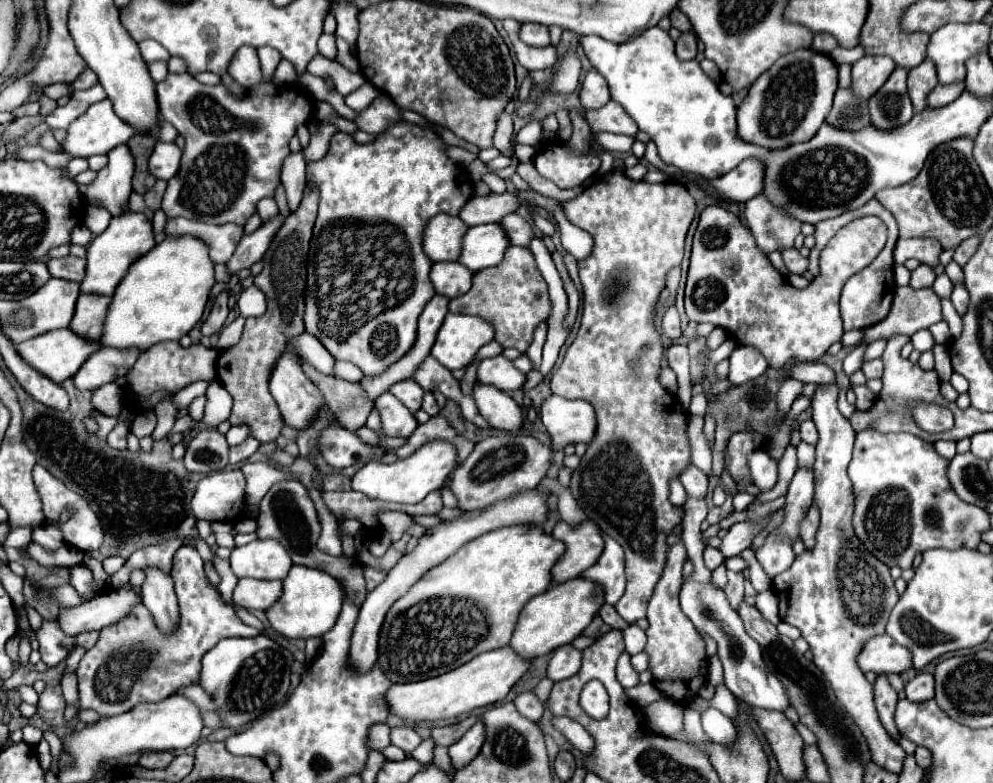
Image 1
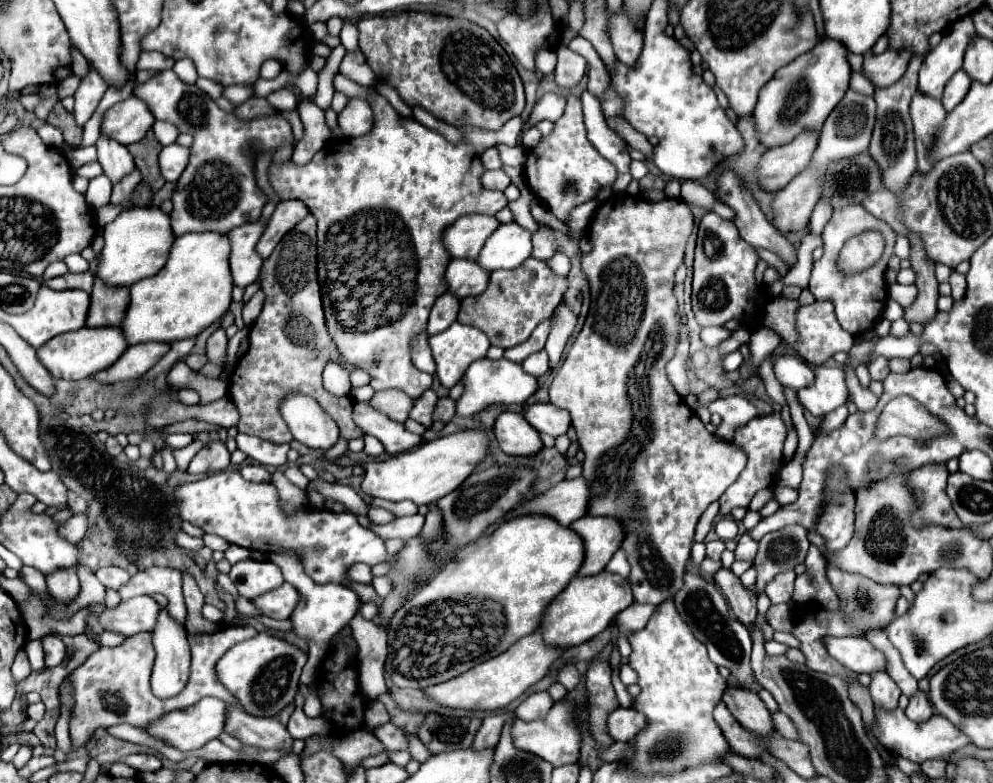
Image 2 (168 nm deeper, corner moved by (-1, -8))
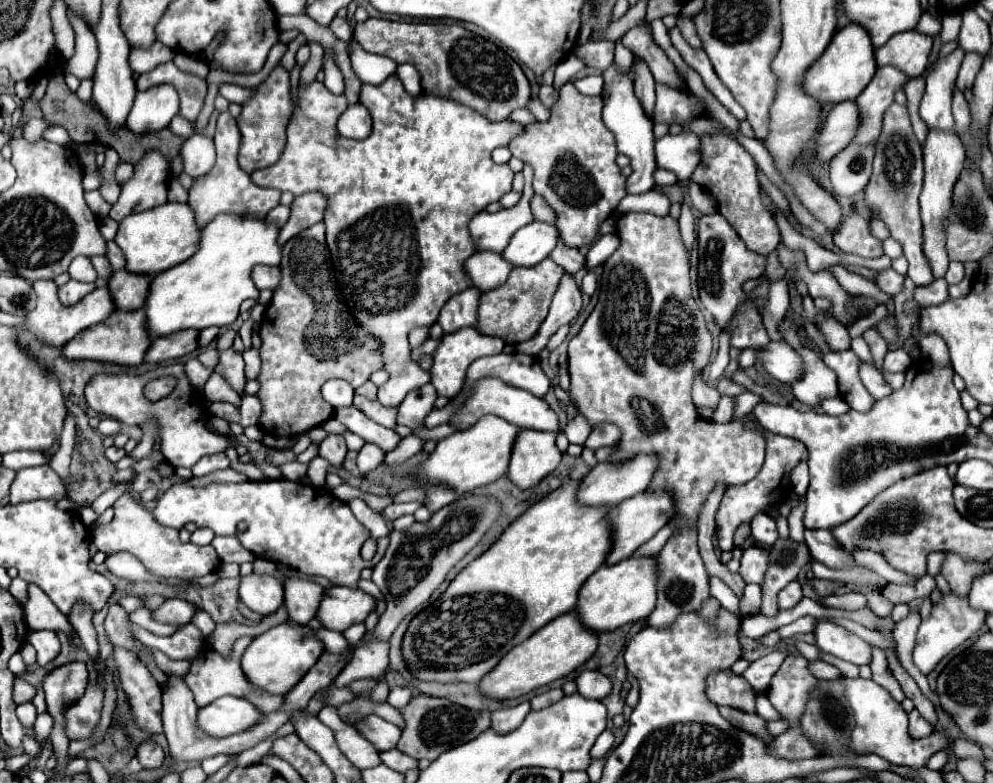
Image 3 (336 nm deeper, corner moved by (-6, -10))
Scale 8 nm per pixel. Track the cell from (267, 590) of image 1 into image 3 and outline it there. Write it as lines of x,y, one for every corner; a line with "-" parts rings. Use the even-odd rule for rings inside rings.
287,579
285,581
285,609
289,617
301,625
307,625
321,603
325,589
311,581

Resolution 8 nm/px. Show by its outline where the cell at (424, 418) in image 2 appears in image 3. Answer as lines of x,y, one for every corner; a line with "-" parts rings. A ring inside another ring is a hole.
431,383
413,389
403,403
397,407
399,415
397,415
397,423
399,425
407,425
409,429
421,429
425,427
425,417
433,411
435,407
435,399
437,399
437,391

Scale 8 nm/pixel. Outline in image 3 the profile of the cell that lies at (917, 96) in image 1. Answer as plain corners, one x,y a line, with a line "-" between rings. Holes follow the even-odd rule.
929,129
927,139
923,145
923,159
925,159
925,179
923,179
923,191
919,197
921,207
921,221
923,221
923,237
925,237
925,255
929,259
929,265
935,273
935,279
945,277
949,259
945,253
945,235
943,235
943,219
949,213
951,207
951,189
955,185
955,177
959,177
965,161
965,149
959,143
959,137
953,131
943,129

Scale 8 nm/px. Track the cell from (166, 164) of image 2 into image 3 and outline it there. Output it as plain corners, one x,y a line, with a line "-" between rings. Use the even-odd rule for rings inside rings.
203,135
189,137
181,145
179,155
183,159
183,173
187,173
191,177
199,177
199,175
207,173
207,169
211,169
211,165
215,163
213,141

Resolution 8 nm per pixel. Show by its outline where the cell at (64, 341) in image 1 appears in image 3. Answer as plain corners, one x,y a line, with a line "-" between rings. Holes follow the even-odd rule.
143,309
139,311
113,311
105,321
81,331
69,343
61,347
61,355
67,361
99,361
99,363
115,363
121,367
137,367
143,361
143,353
147,351
147,329
143,329

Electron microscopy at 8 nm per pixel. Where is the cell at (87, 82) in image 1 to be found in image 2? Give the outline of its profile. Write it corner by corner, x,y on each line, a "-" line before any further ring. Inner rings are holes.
74,43
70,45
70,55
72,55
72,73
82,79
86,75
86,71
88,71
88,63
86,63
84,55
74,47

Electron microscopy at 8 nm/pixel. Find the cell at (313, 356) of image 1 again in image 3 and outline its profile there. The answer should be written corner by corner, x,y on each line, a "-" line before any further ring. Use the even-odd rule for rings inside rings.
329,379
321,387
323,399
333,407
349,407
353,405
353,387
343,379

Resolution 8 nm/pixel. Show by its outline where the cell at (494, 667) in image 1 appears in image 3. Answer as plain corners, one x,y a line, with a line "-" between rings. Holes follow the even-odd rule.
575,611
565,613
551,623
547,623
543,629
533,633
529,639
513,647
479,683
479,693
483,693
491,701
507,701
507,699
519,699
527,695
529,691
543,687
555,679
561,679
575,671
581,663
585,663
597,649
597,635
583,629
577,621

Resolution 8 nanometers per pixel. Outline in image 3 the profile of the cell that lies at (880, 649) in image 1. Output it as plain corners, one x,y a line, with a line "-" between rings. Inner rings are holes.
819,621
813,633
815,633
817,645
823,651
827,651
843,661
849,661
855,665
869,665
869,661
873,657
871,645
867,641
859,639
857,635
849,633
847,629
839,627
831,621

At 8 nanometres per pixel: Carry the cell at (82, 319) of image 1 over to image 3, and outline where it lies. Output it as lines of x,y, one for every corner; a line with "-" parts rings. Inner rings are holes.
125,269
115,271
107,283
117,311
137,311
145,305
147,285
151,277
139,277
135,273
125,273

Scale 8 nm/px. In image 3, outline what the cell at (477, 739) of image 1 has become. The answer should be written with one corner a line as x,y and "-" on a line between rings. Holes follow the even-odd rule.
527,701
515,705
515,707
497,709
491,713
491,729
495,733
511,733
523,723
523,719
527,717
529,711
531,711
531,707

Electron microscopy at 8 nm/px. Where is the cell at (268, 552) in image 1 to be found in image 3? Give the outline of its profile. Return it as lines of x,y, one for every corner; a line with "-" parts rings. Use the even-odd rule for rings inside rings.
245,575
239,583
241,601
261,615
275,613
283,605
283,583
271,575

